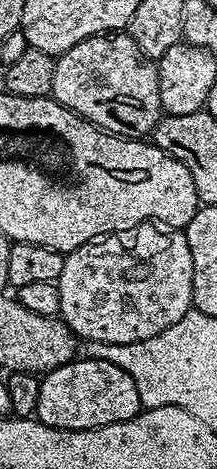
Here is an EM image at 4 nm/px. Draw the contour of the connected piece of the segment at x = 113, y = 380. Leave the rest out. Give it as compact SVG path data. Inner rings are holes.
M79 356L42 375L34 417L58 430L92 430L129 420L140 409L137 384L129 372L104 358Z

